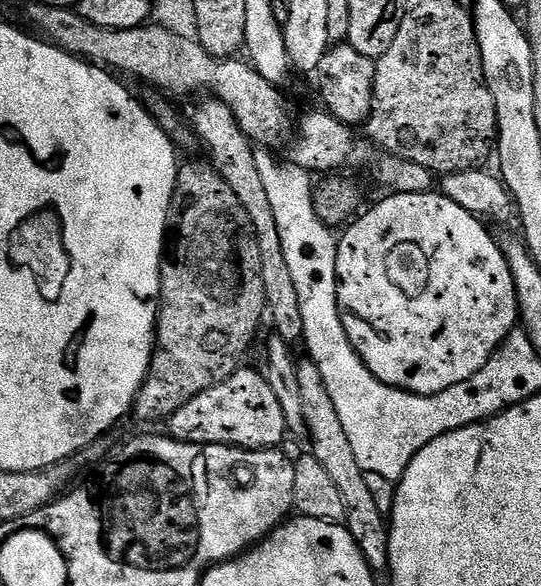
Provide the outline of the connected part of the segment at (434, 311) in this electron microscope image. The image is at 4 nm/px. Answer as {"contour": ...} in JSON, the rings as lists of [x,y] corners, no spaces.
{"contour":[[[442,192],[430,193],[391,193],[384,201],[379,201],[371,210],[360,212],[342,230],[337,247],[337,299],[339,312],[343,315],[343,326],[361,359],[369,371],[386,385],[395,389],[404,389],[407,393],[417,395],[433,395],[445,391],[449,387],[457,387],[457,383],[465,383],[489,363],[491,356],[499,350],[499,344],[520,324],[519,299],[507,255],[502,244],[495,242],[495,237],[486,229],[480,218],[474,213],[465,211],[465,207],[457,207],[453,199],[444,197]]]}

